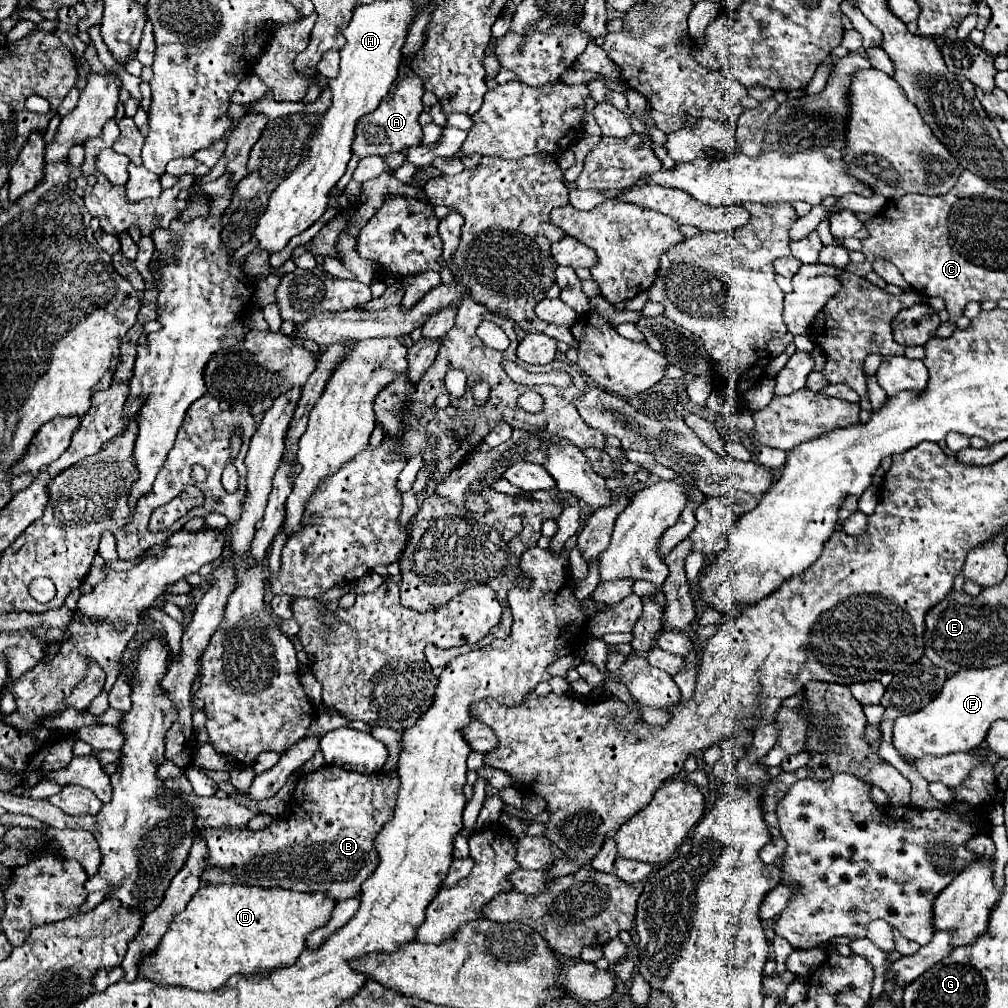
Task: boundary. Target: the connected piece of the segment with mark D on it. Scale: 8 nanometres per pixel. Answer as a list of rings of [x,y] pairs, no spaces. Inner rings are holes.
[[[206,884],[192,896],[188,906],[176,916],[176,920],[170,922],[168,932],[162,936],[156,950],[142,958],[138,972],[158,986],[186,986],[192,990],[208,992],[226,984],[226,980],[234,974],[260,974],[266,970],[292,966],[306,946],[306,936],[330,920],[334,906],[336,902],[326,898],[322,892]]]

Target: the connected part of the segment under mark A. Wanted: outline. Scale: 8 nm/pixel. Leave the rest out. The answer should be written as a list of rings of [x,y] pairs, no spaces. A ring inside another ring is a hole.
[[[402,70],[402,74],[396,80],[396,86],[390,88],[388,96],[380,102],[380,108],[374,110],[372,114],[366,114],[360,118],[356,126],[356,140],[354,140],[354,154],[360,158],[366,156],[386,156],[390,152],[402,152],[412,146],[422,144],[422,126],[418,122],[418,116],[424,108],[422,104],[422,80],[410,70]]]

